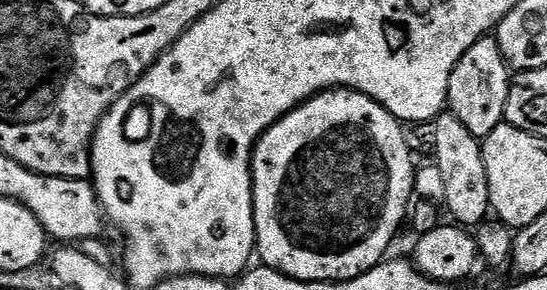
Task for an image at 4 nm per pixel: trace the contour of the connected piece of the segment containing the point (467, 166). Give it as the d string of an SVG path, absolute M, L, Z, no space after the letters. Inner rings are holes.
M449 110L443 111L442 115L433 121L432 128L434 128L432 160L438 165L440 174L444 174L444 207L455 216L453 219L459 225L481 225L491 215L492 209L488 194L488 174L484 170L479 137L473 136L468 126L464 126L464 122L460 122L460 118L456 118Z

